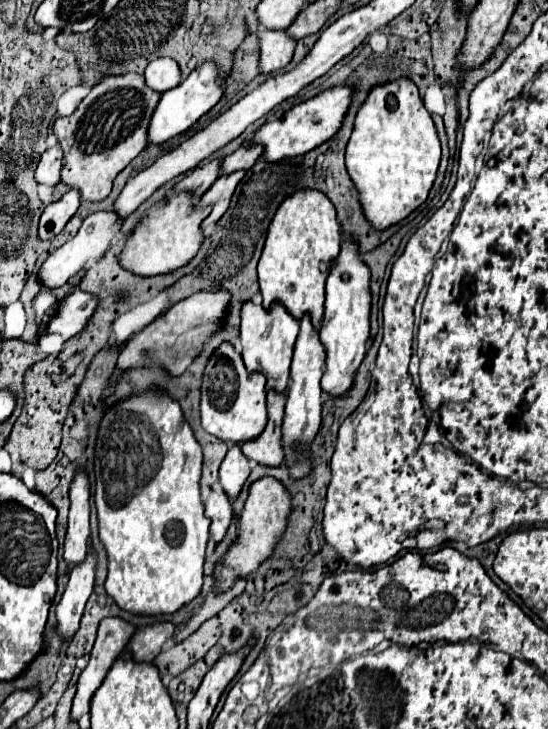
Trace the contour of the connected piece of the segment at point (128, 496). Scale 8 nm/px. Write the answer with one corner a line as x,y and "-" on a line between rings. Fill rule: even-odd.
151,390
107,408
95,446
95,504
99,514
99,538
109,558
105,590
121,610
147,616
175,614
199,596
209,540
209,520
203,514
199,496
201,462
201,446
183,418
179,402
171,400
167,394
-
175,524
181,524
183,538
181,542
171,544
167,540
167,528

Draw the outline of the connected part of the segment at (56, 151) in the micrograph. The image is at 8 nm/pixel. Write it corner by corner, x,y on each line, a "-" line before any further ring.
59,146
47,148
41,154
35,178
37,178
39,184
55,186
55,184
61,182
61,168
63,168
63,150

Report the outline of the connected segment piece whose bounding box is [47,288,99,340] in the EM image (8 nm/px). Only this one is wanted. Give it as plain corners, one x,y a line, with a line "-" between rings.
77,288
65,296
55,320
51,320
47,330
57,332
65,340
69,340
79,332
83,332
83,328
89,324
91,316
95,314
97,306
99,306
99,296

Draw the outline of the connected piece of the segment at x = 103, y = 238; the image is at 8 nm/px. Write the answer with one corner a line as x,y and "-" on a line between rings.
93,212
93,214
89,214
89,216
83,220
83,224
81,224
79,234
77,234
73,240
65,242
65,244
63,244
61,248
57,248
55,252
51,252
49,258
43,262
43,266
37,270
37,280
39,280
39,284
45,286
45,288
49,288
49,290
61,288
65,282
69,282
69,278
73,278
75,274
79,274
79,272
83,272
83,270
91,268
97,260
103,258
103,254
105,254
107,248
109,248
111,238
119,232
121,224
123,224
123,220
117,218
113,212

